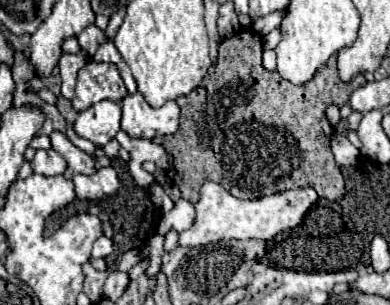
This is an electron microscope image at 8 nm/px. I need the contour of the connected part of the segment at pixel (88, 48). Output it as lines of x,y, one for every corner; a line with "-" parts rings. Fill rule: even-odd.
95,24
86,27
78,36
80,48
84,52
88,52
90,56
94,56
94,52
102,44
102,40
104,40
104,31
100,30

